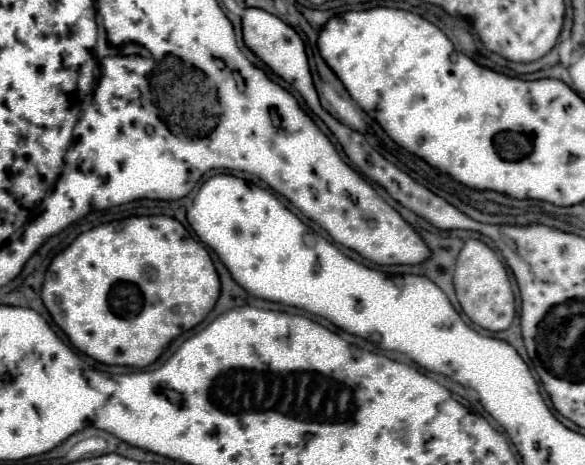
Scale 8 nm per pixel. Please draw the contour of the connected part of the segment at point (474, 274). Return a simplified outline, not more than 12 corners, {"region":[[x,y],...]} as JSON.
{"region":[[467,240],[455,292],[469,320],[507,330],[515,298],[507,270],[481,240]]}

